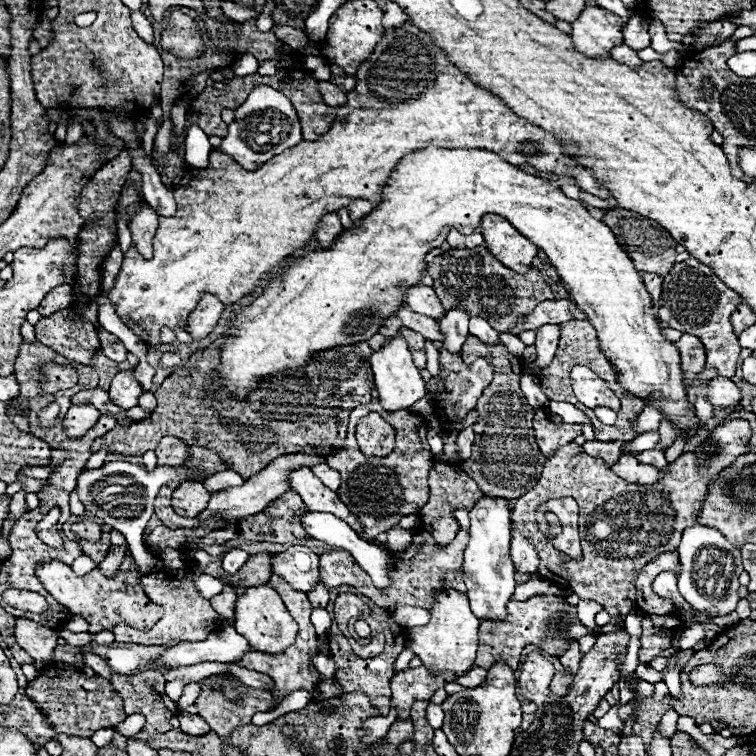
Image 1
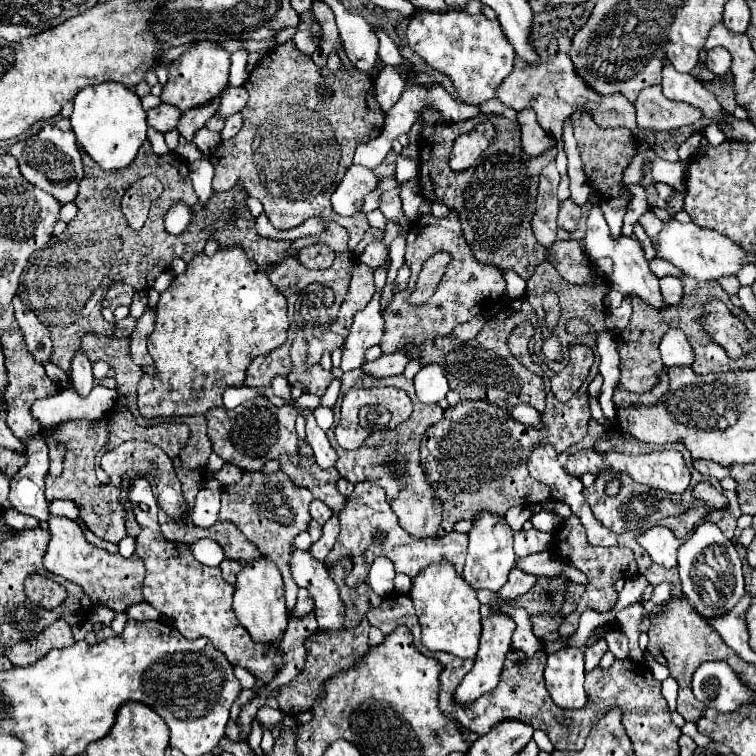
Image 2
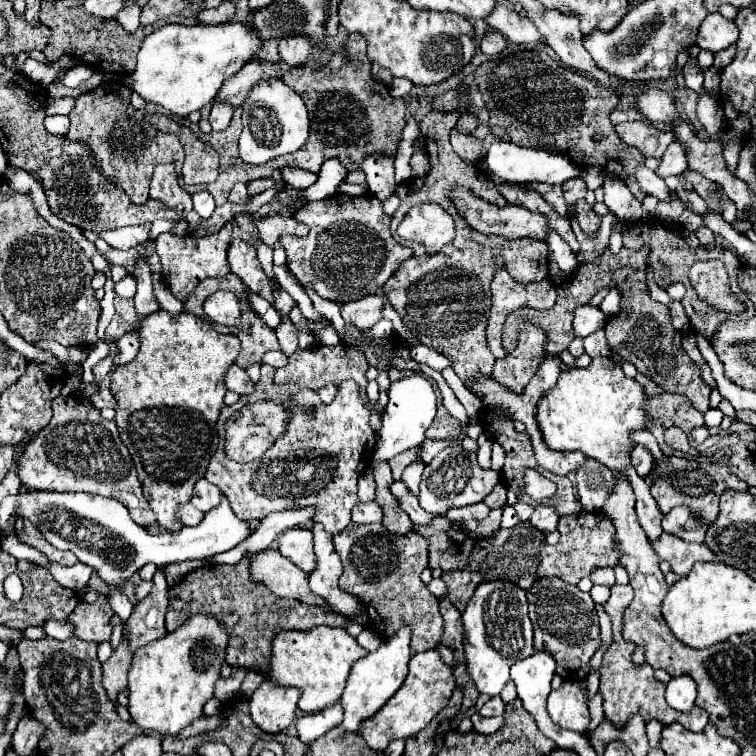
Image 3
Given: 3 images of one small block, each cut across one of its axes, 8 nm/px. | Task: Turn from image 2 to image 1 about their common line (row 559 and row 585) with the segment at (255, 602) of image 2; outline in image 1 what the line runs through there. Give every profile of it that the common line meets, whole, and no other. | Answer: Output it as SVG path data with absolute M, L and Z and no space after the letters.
M260 584L250 590L244 590L238 596L234 628L250 642L252 650L264 652L264 654L282 654L282 650L286 650L286 646L290 646L298 634L298 624L286 610L278 592L268 584Z

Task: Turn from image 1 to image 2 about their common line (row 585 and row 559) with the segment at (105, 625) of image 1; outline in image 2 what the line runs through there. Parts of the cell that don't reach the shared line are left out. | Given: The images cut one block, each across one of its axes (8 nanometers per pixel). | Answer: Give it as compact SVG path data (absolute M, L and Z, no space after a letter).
M50 514L48 520L48 532L50 542L44 554L44 568L52 574L58 574L82 588L86 588L86 594L94 604L106 604L108 608L116 612L128 610L132 604L142 602L142 580L144 580L144 566L142 560L134 554L130 558L124 558L120 554L108 554L106 550L100 550L92 546L82 528L66 518L66 516L54 516Z

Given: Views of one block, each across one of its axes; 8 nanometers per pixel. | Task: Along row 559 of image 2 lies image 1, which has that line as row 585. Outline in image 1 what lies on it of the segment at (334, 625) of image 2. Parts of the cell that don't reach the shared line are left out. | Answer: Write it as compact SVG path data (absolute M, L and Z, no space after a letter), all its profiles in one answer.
M292 546L286 552L276 552L272 554L272 572L286 578L286 582L294 588L294 590L302 590L308 592L314 588L314 584L318 584L320 574L318 574L318 556L306 548L306 546Z

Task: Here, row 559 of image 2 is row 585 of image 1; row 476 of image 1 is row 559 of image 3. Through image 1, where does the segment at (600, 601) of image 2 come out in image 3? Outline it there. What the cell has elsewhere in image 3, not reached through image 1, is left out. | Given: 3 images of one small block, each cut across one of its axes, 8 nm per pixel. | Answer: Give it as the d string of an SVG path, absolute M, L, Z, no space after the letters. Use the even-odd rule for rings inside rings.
M578 512L562 516L558 522L560 540L554 546L542 546L540 550L540 564L538 564L538 578L558 576L568 584L578 584L582 578L590 576L592 570L602 566L616 566L620 562L620 554L614 550L614 524L598 514ZM662 532L660 538L652 544L660 560L666 560L672 566L672 572L678 576L686 576L694 562L712 562L714 554L706 544L694 544L694 542L684 542L678 536Z

